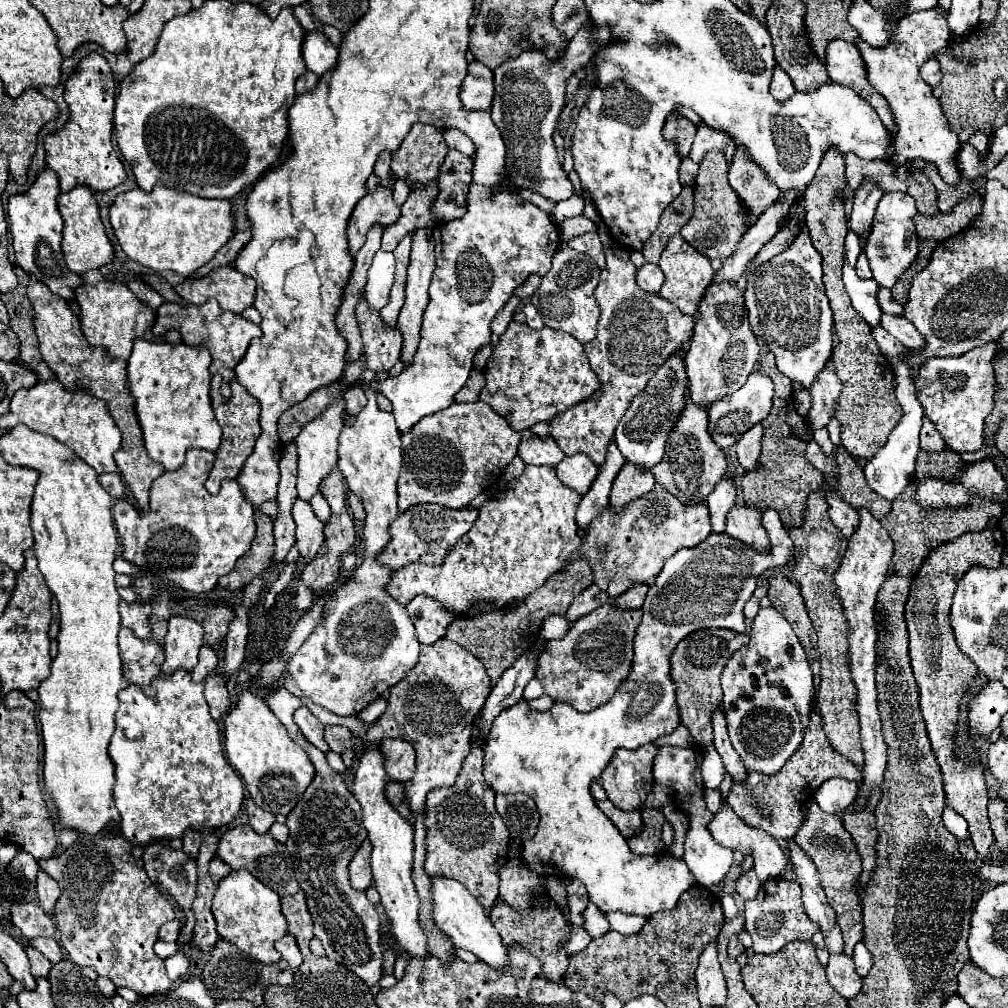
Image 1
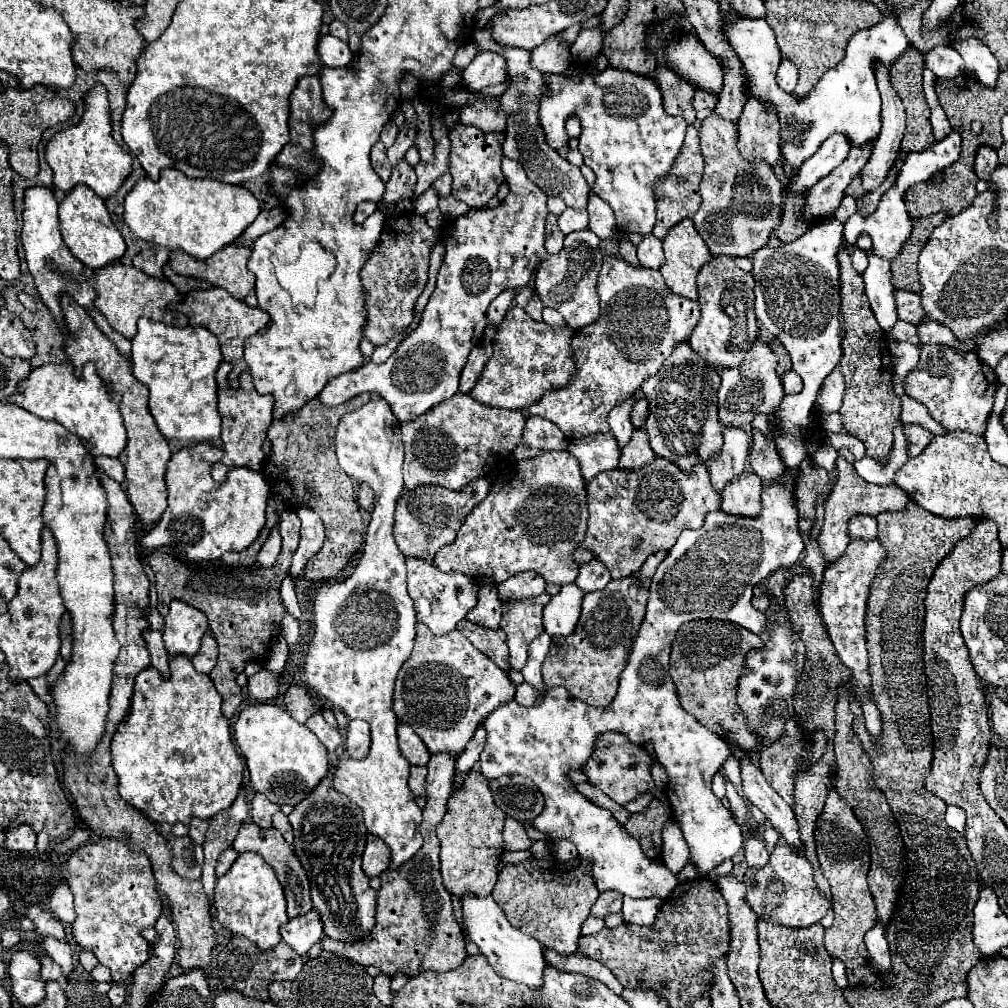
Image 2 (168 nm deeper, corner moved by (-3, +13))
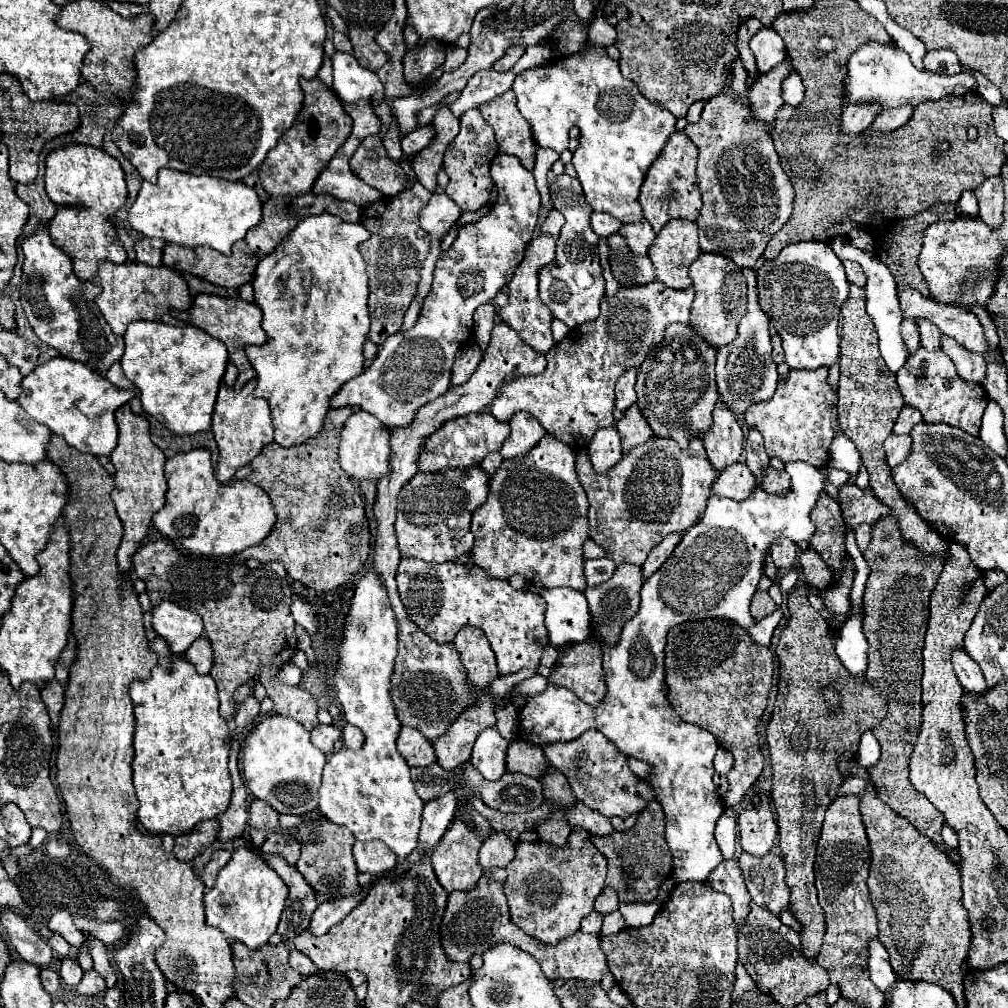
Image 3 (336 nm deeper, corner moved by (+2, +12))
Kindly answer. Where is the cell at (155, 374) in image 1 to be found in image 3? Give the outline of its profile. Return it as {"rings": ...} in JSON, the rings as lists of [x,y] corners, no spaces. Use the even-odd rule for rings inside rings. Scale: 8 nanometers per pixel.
{"rings":[[[133,321],[125,337],[121,367],[141,395],[143,411],[177,435],[193,435],[211,429],[211,413],[219,381],[227,367],[227,349],[219,339],[197,327],[173,327],[167,323]]]}

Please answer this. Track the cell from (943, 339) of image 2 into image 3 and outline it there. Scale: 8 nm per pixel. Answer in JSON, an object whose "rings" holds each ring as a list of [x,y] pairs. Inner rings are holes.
{"rings":[[[945,335],[941,337],[941,351],[947,357],[951,357],[951,361],[957,367],[957,373],[965,381],[983,383],[983,379],[985,379],[985,359],[981,355],[967,351],[963,345],[953,341],[953,337],[945,337]]]}

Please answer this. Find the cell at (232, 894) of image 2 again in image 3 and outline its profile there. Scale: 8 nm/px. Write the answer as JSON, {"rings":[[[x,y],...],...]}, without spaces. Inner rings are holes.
{"rings":[[[245,845],[233,853],[229,863],[219,871],[215,887],[205,891],[203,897],[207,923],[219,927],[229,939],[249,945],[249,949],[259,949],[277,931],[285,899],[287,885],[263,859],[259,859]]]}

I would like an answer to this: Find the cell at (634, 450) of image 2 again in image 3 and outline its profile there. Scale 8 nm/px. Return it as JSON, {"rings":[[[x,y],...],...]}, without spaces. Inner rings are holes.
{"rings":[[[633,405],[631,409],[625,411],[625,417],[619,419],[615,423],[619,437],[621,437],[621,447],[623,453],[627,453],[629,449],[643,445],[645,441],[649,441],[653,437],[651,427],[647,425],[647,421],[641,417],[641,411],[637,409],[637,405]]]}

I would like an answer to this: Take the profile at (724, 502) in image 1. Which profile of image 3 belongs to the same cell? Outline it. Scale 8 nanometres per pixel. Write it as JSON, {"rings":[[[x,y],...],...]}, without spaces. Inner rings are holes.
{"rings":[[[717,403],[713,409],[713,427],[703,435],[709,463],[717,471],[723,471],[727,465],[737,463],[743,451],[743,439],[745,435],[735,415],[725,405]]]}

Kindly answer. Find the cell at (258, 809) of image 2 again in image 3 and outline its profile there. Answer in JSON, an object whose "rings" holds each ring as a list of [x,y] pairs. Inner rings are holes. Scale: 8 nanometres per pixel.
{"rings":[[[253,799],[251,807],[249,807],[249,837],[255,845],[263,845],[267,833],[277,831],[279,823],[277,823],[277,811],[261,801],[261,799]]]}

